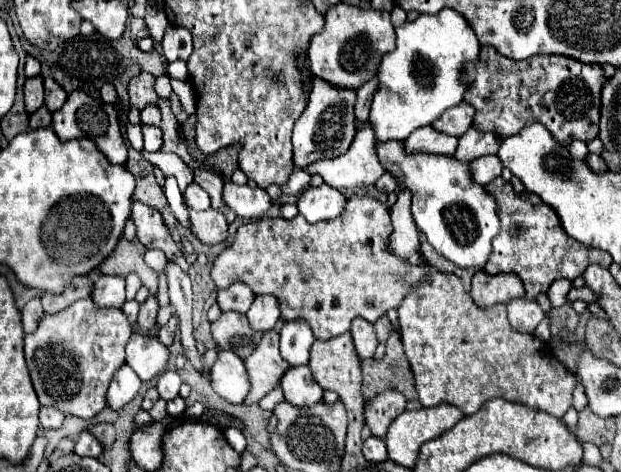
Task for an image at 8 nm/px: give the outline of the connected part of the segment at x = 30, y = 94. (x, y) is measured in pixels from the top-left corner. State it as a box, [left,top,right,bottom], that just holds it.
[24,78,44,114]

